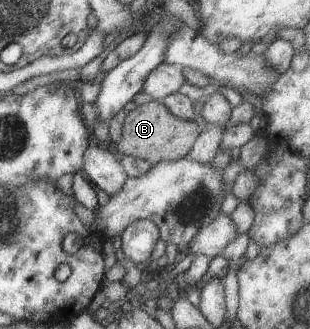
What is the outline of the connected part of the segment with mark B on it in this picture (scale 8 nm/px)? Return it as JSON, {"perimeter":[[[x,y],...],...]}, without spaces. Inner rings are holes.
{"perimeter":[[[158,100],[136,105],[124,117],[120,141],[112,146],[119,156],[130,156],[153,165],[160,161],[184,158],[190,151],[198,127],[194,121],[184,121],[174,117],[166,106]]]}

